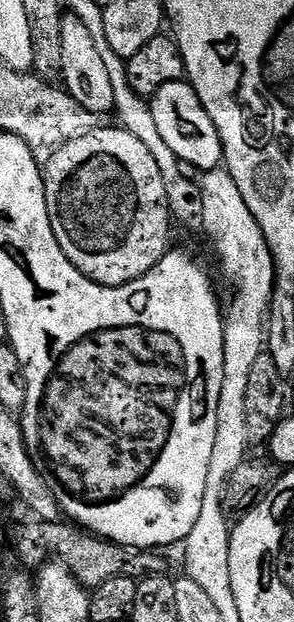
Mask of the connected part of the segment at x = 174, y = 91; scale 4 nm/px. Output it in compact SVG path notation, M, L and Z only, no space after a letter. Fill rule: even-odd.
M179 82L164 86L152 97L149 105L152 118L156 118L156 126L160 129L164 143L172 149L172 154L176 154L176 158L182 161L183 165L191 169L198 168L197 171L203 173L210 172L223 163L220 134L212 118L208 118L208 110L204 110L191 84Z

